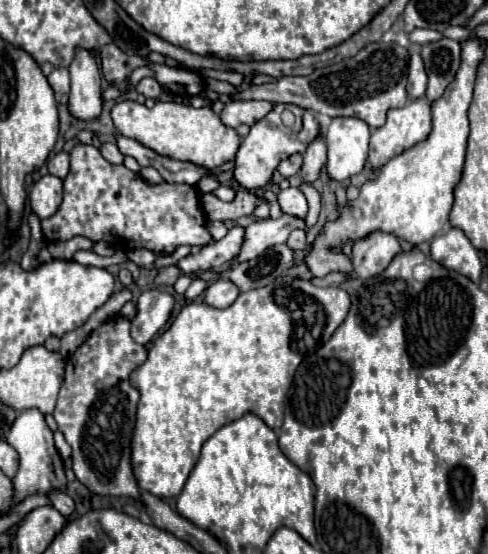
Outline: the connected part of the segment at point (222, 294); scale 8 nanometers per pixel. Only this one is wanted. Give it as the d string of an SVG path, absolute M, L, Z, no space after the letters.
M216 280L214 284L210 284L206 288L204 300L212 308L228 308L236 300L238 294L240 294L240 290L238 290L238 286L234 282L230 282L230 280Z

